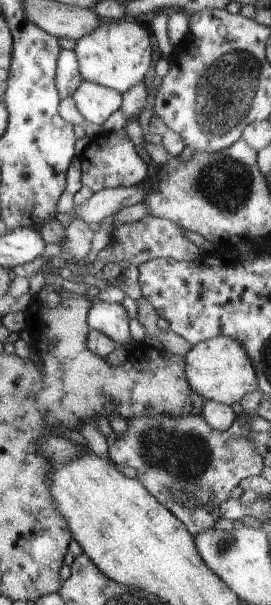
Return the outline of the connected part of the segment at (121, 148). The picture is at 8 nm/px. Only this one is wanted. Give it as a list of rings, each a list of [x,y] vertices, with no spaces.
[[[123,129],[105,132],[92,139],[89,146],[80,154],[79,160],[81,160],[81,183],[93,193],[107,188],[137,186],[145,182],[149,176],[148,164],[137,154],[135,146]]]

